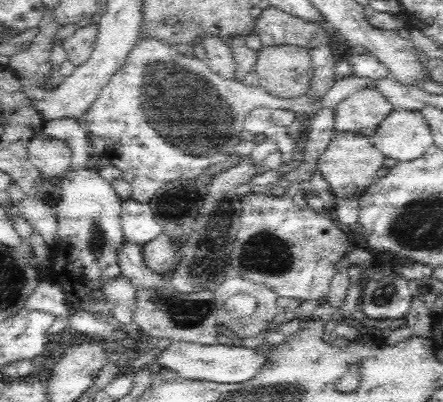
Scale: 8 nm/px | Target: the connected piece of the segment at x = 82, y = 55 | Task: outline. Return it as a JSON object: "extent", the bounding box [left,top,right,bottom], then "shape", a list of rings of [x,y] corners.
{"extent":[62,21,99,67],"shape":[[[90,21],[86,27],[80,27],[70,37],[64,34],[62,46],[68,56],[67,61],[76,67],[82,65],[92,54],[98,33],[99,25]]]}

